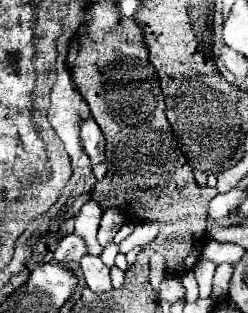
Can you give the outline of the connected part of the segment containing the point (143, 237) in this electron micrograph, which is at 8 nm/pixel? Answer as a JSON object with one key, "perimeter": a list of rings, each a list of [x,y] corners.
{"perimeter":[[[137,222],[133,233],[119,244],[122,254],[127,254],[134,247],[144,247],[150,244],[159,233],[156,222]]]}

